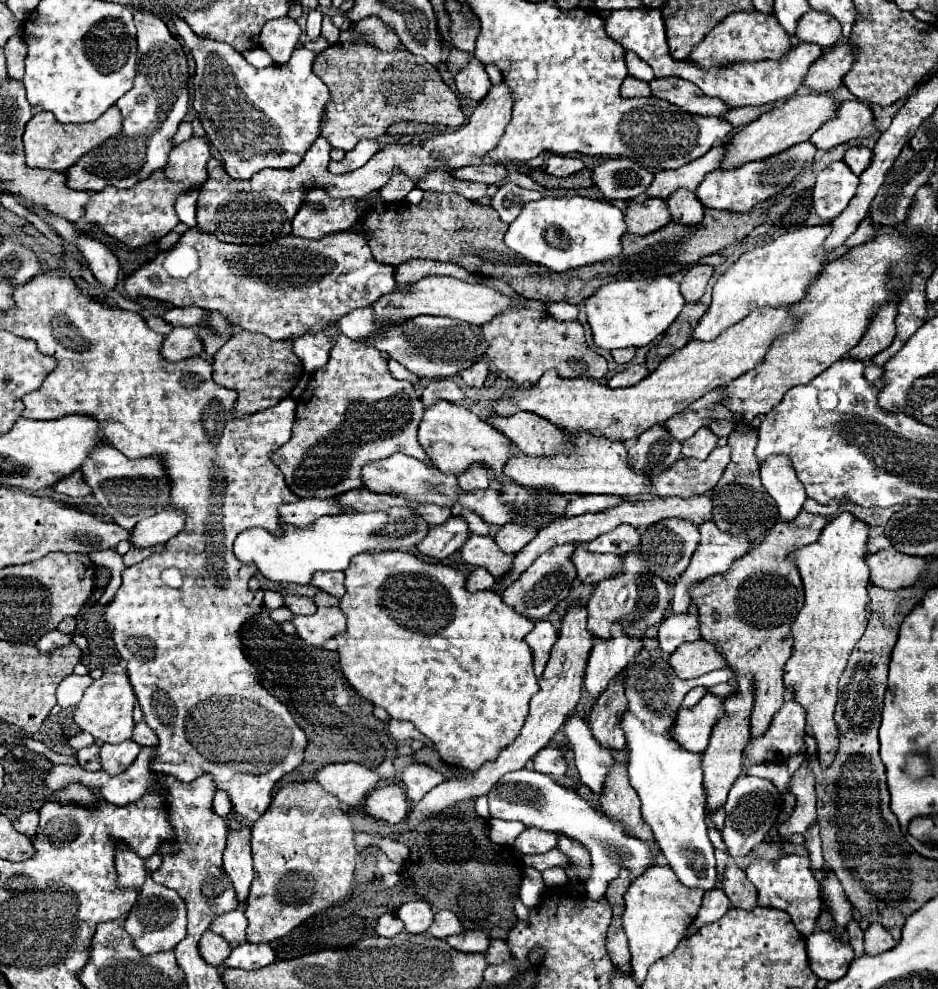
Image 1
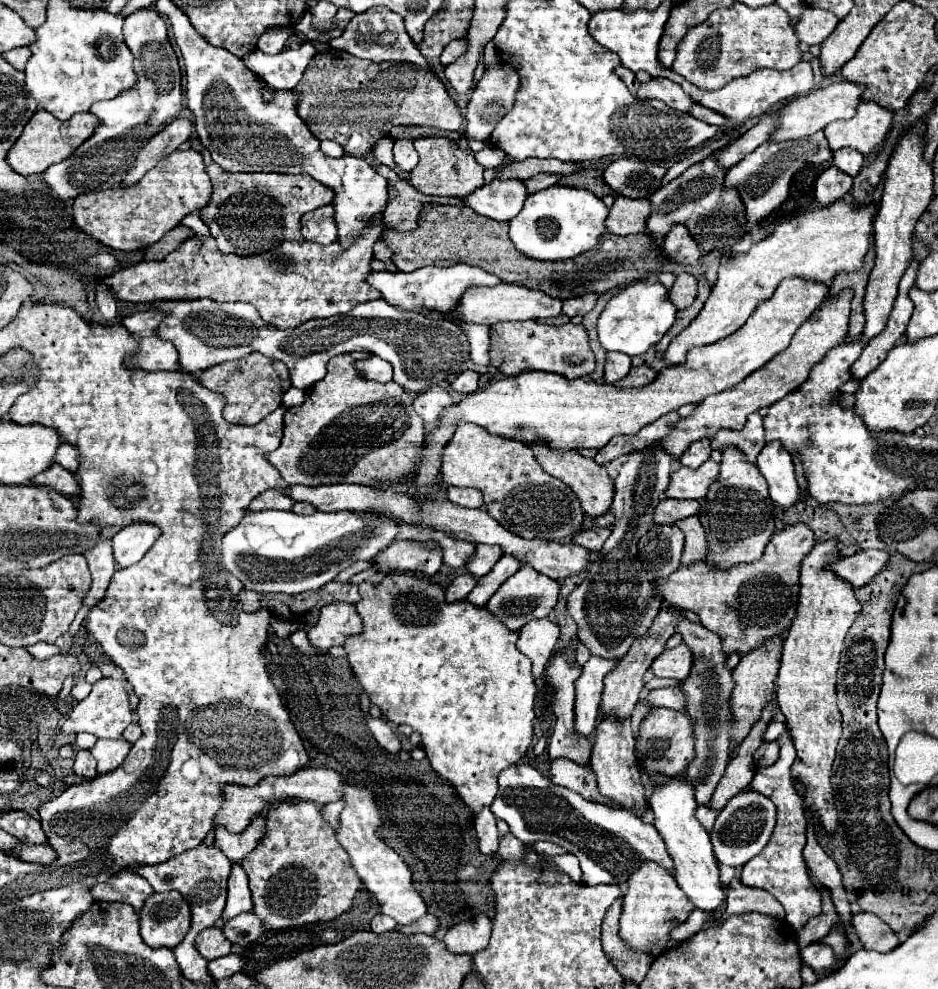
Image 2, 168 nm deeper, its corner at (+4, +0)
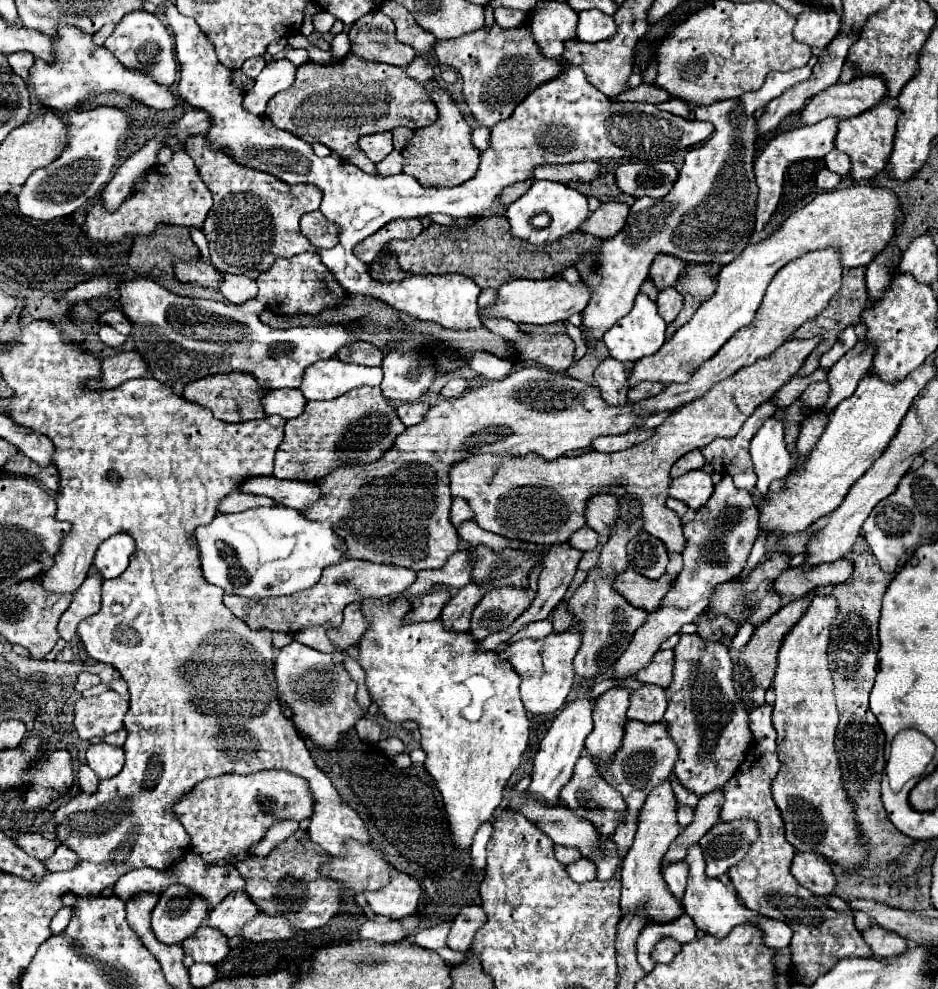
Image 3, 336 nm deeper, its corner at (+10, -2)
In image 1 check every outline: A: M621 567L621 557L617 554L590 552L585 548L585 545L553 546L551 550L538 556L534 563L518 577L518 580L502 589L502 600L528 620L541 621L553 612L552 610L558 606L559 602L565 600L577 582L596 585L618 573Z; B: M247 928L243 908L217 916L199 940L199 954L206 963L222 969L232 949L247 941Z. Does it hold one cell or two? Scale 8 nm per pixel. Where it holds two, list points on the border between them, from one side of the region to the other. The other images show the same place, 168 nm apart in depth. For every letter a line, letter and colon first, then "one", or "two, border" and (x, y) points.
A: two, border (577, 545), (570, 556), (577, 581)
B: two, border (209, 929), (218, 933), (233, 948)

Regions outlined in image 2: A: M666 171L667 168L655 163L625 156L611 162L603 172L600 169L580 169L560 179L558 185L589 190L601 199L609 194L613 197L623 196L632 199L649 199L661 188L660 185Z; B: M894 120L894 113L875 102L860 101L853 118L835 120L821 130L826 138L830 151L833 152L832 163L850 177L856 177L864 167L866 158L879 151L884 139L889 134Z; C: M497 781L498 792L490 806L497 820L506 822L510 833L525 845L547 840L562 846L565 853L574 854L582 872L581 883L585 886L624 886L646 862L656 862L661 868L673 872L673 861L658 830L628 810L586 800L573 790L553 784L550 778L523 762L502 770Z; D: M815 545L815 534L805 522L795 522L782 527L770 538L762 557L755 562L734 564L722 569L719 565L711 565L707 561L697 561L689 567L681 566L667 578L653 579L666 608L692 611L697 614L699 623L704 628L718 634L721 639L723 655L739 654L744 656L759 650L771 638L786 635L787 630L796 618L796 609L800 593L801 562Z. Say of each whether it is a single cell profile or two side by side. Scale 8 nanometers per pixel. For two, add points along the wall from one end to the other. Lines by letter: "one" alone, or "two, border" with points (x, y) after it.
A: two, border (603, 172), (601, 178), (615, 196)
B: two, border (833, 153), (837, 149), (847, 146), (857, 150), (865, 158)
C: one
D: one

